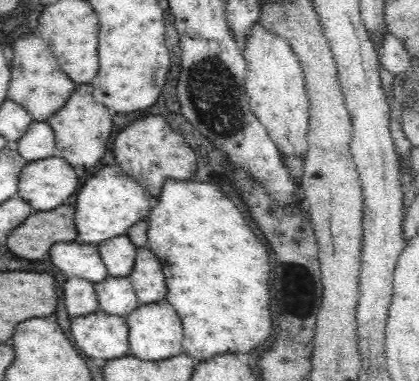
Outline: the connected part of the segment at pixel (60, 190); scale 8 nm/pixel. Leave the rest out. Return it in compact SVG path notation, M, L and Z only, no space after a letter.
M60 155L28 162L21 172L18 194L33 211L46 212L64 204L79 187L79 175Z

